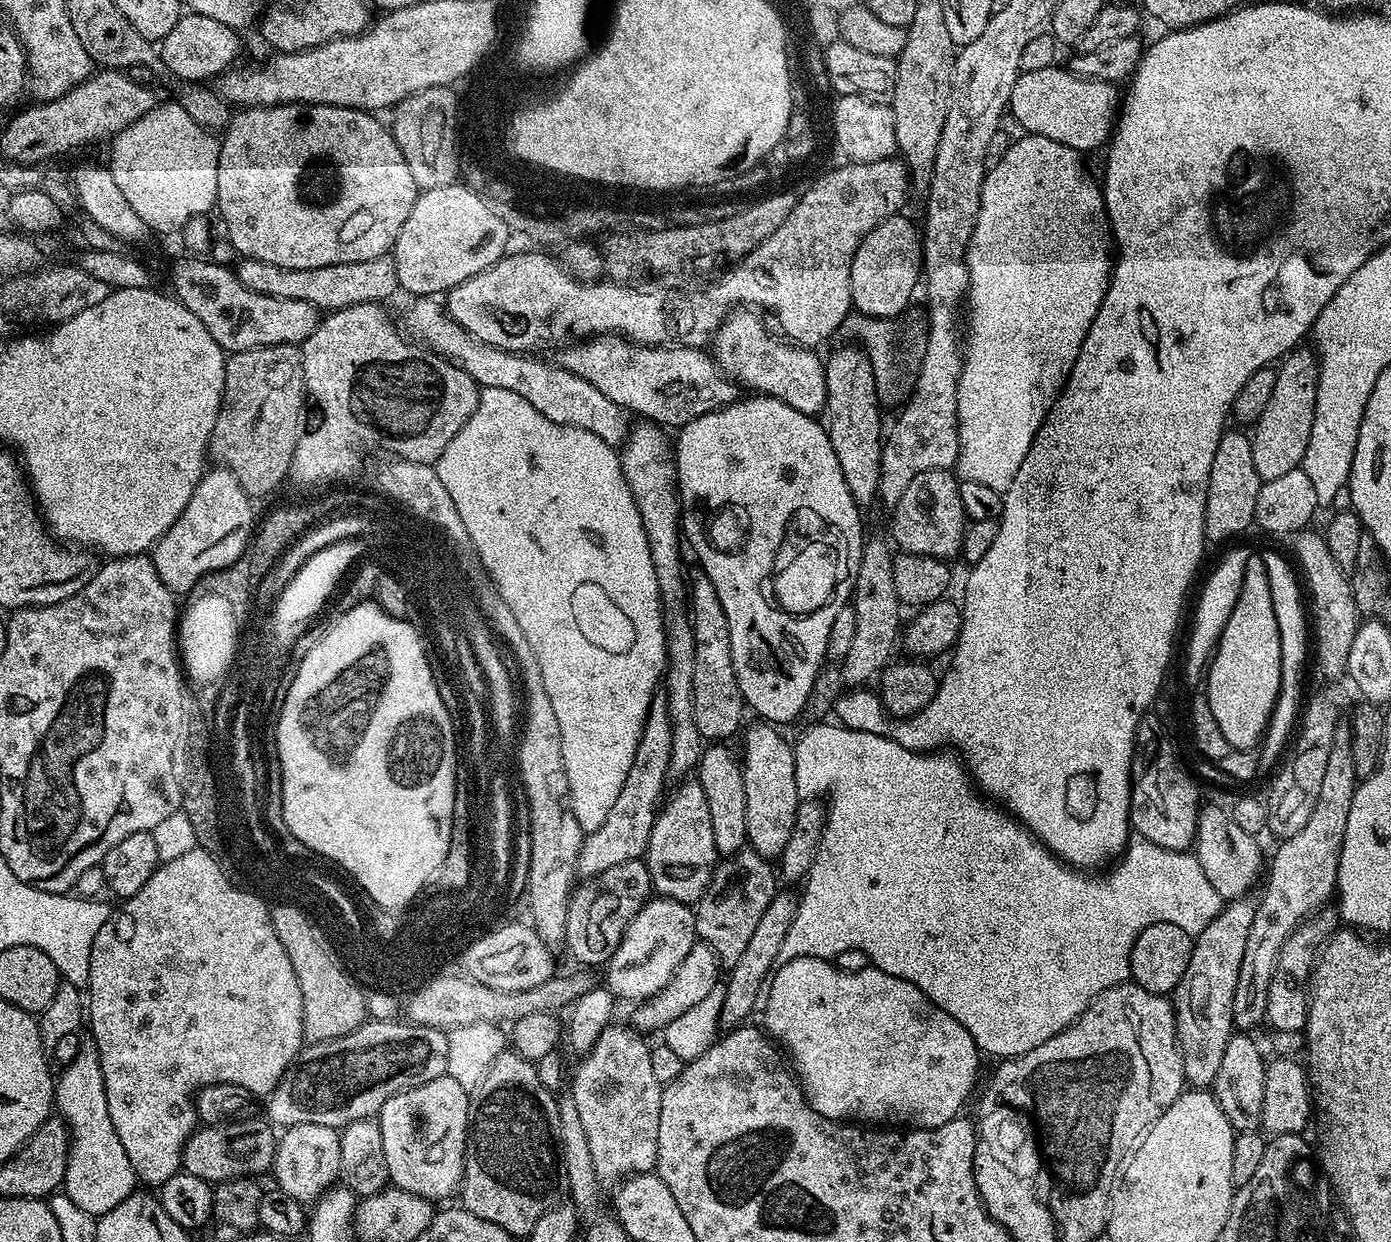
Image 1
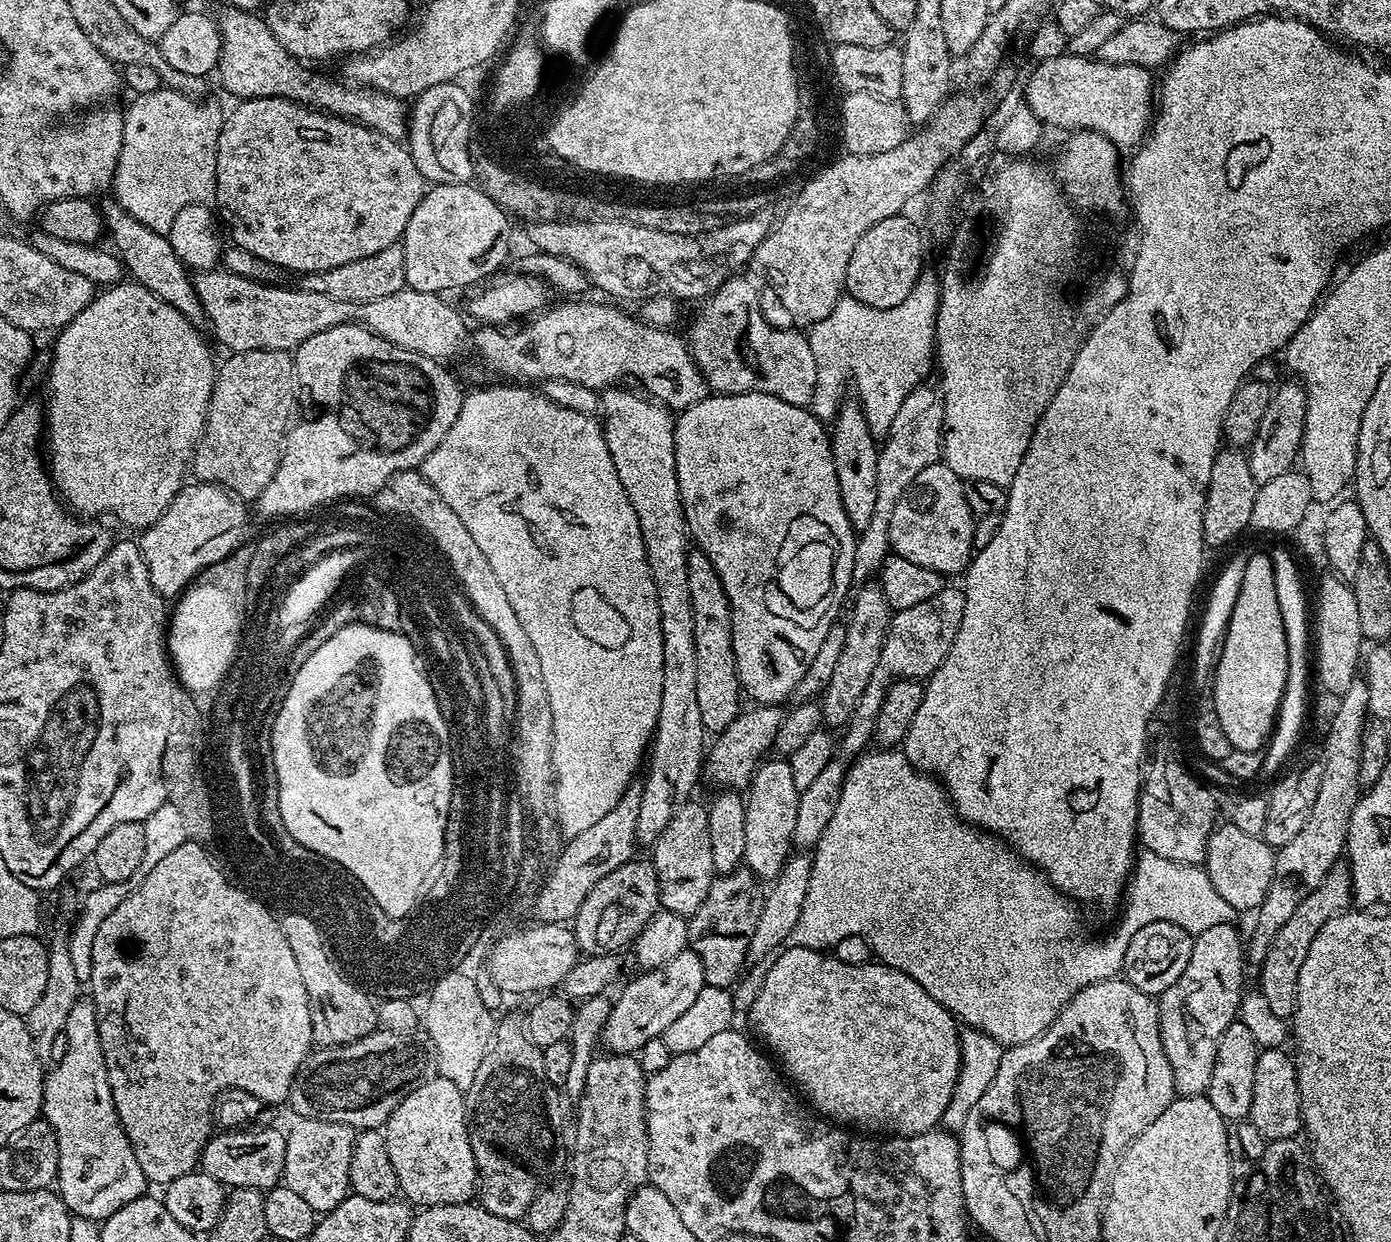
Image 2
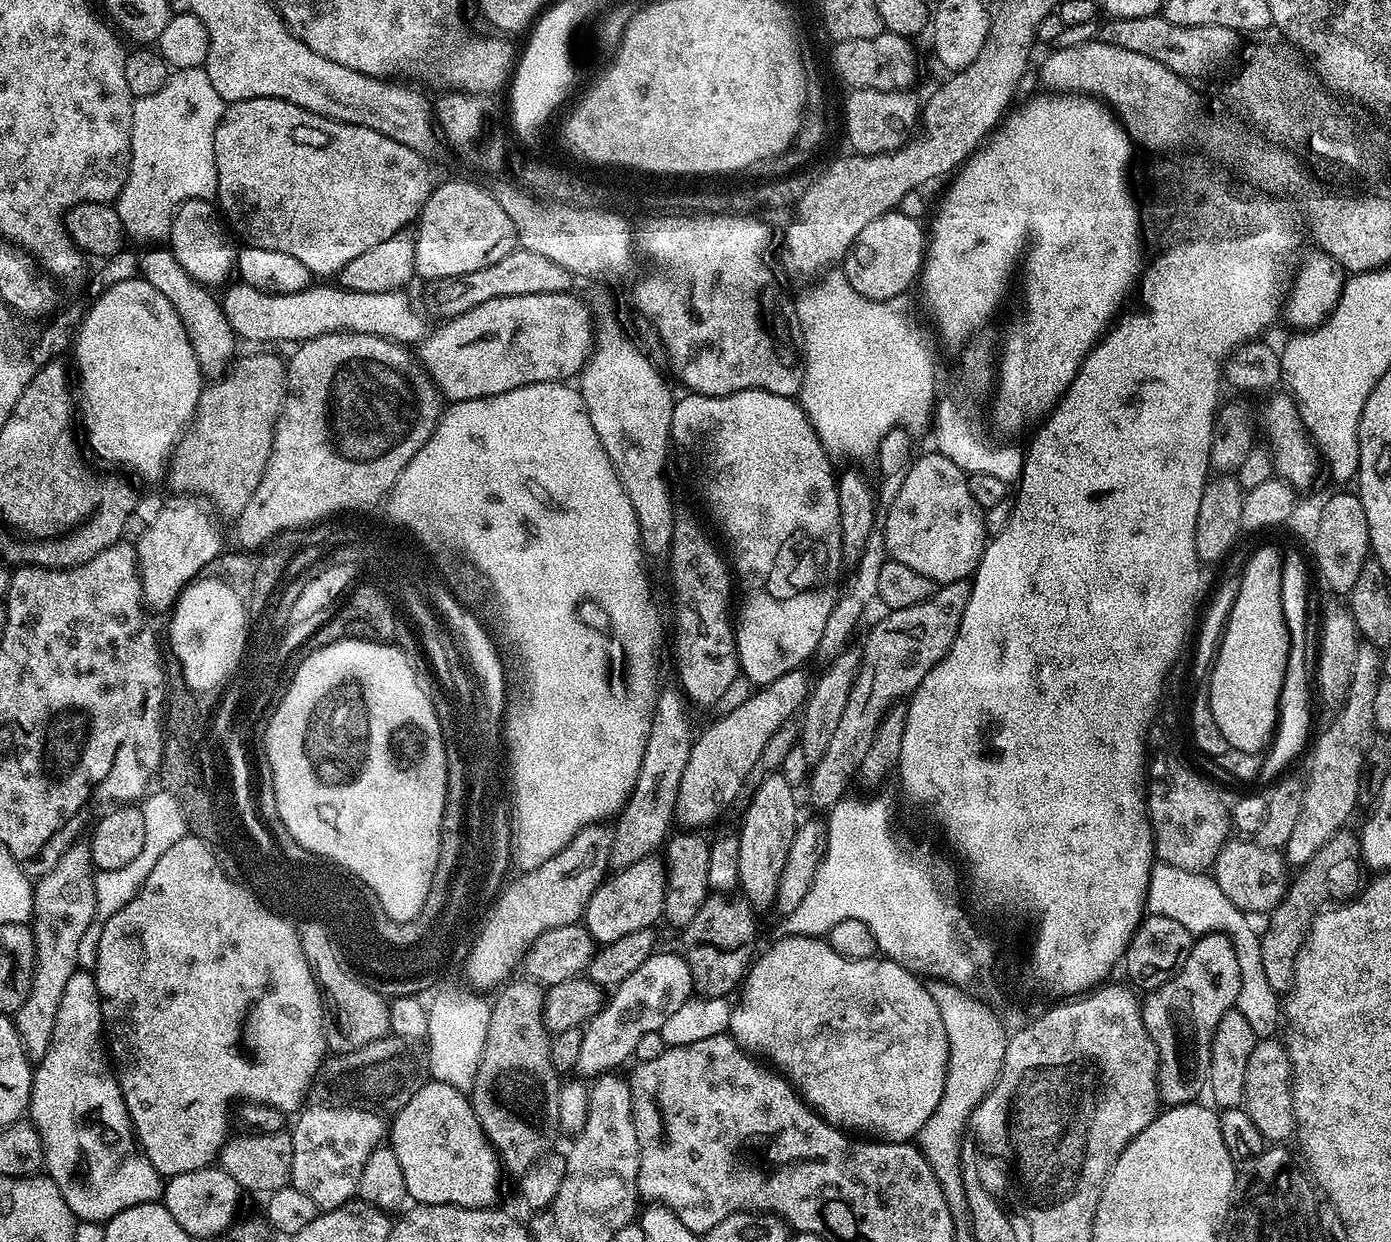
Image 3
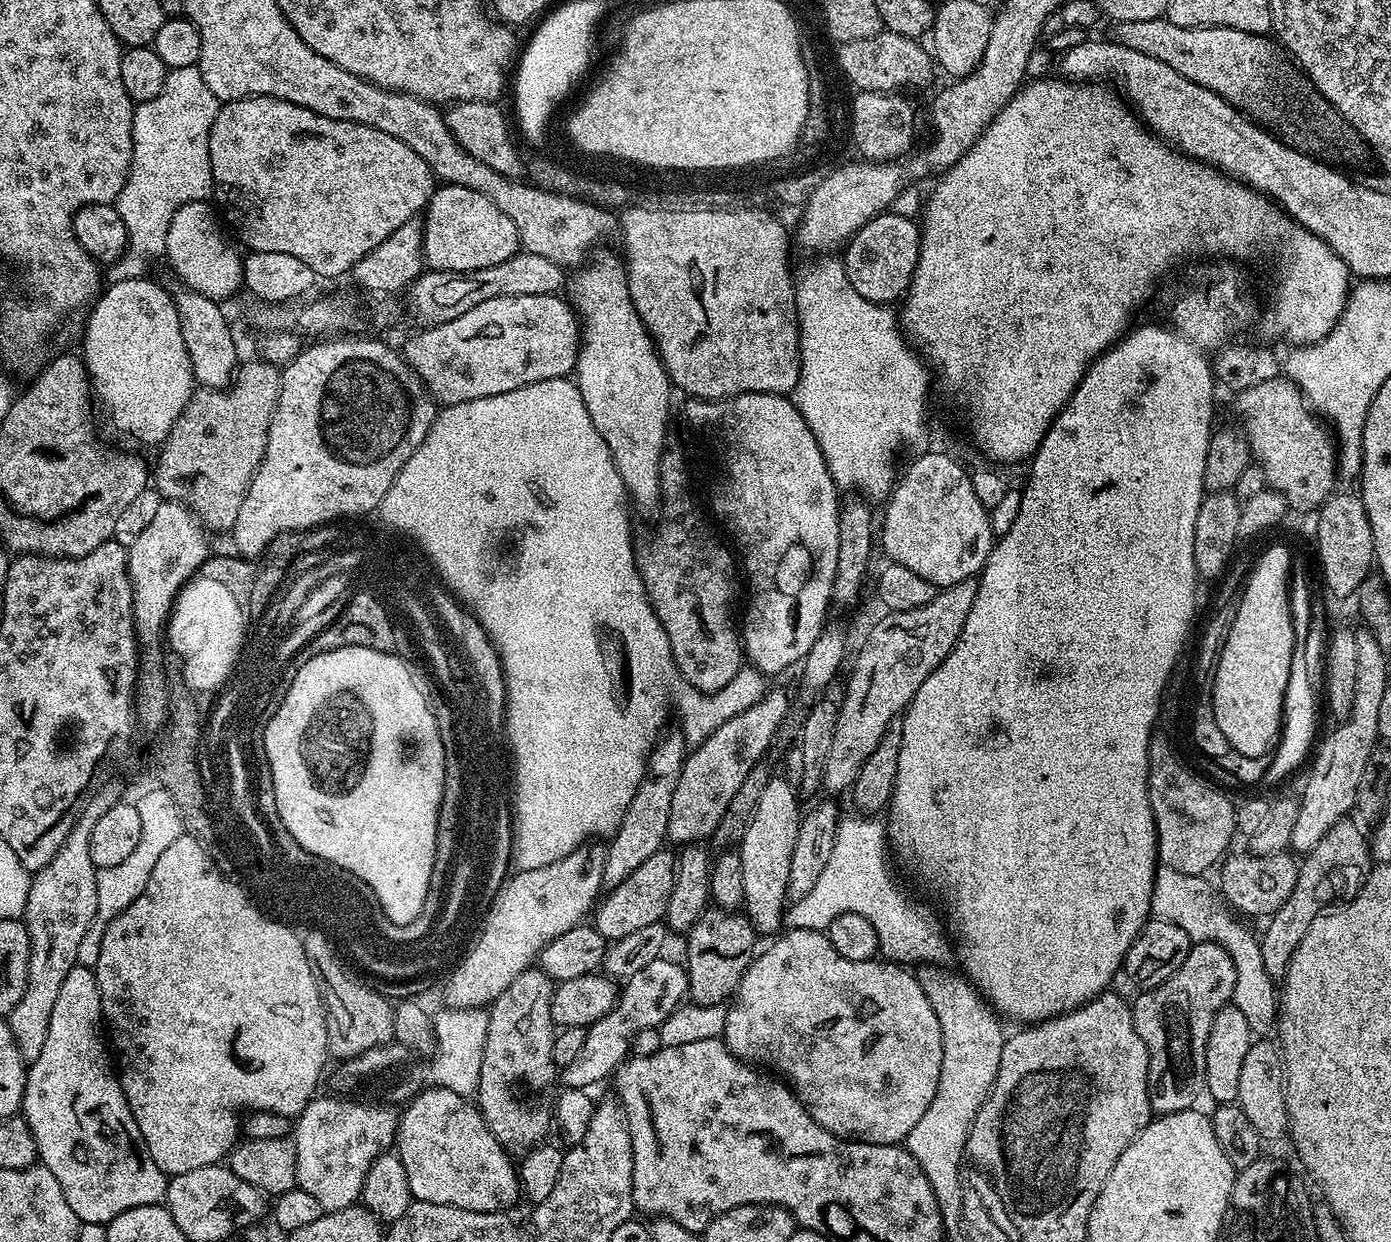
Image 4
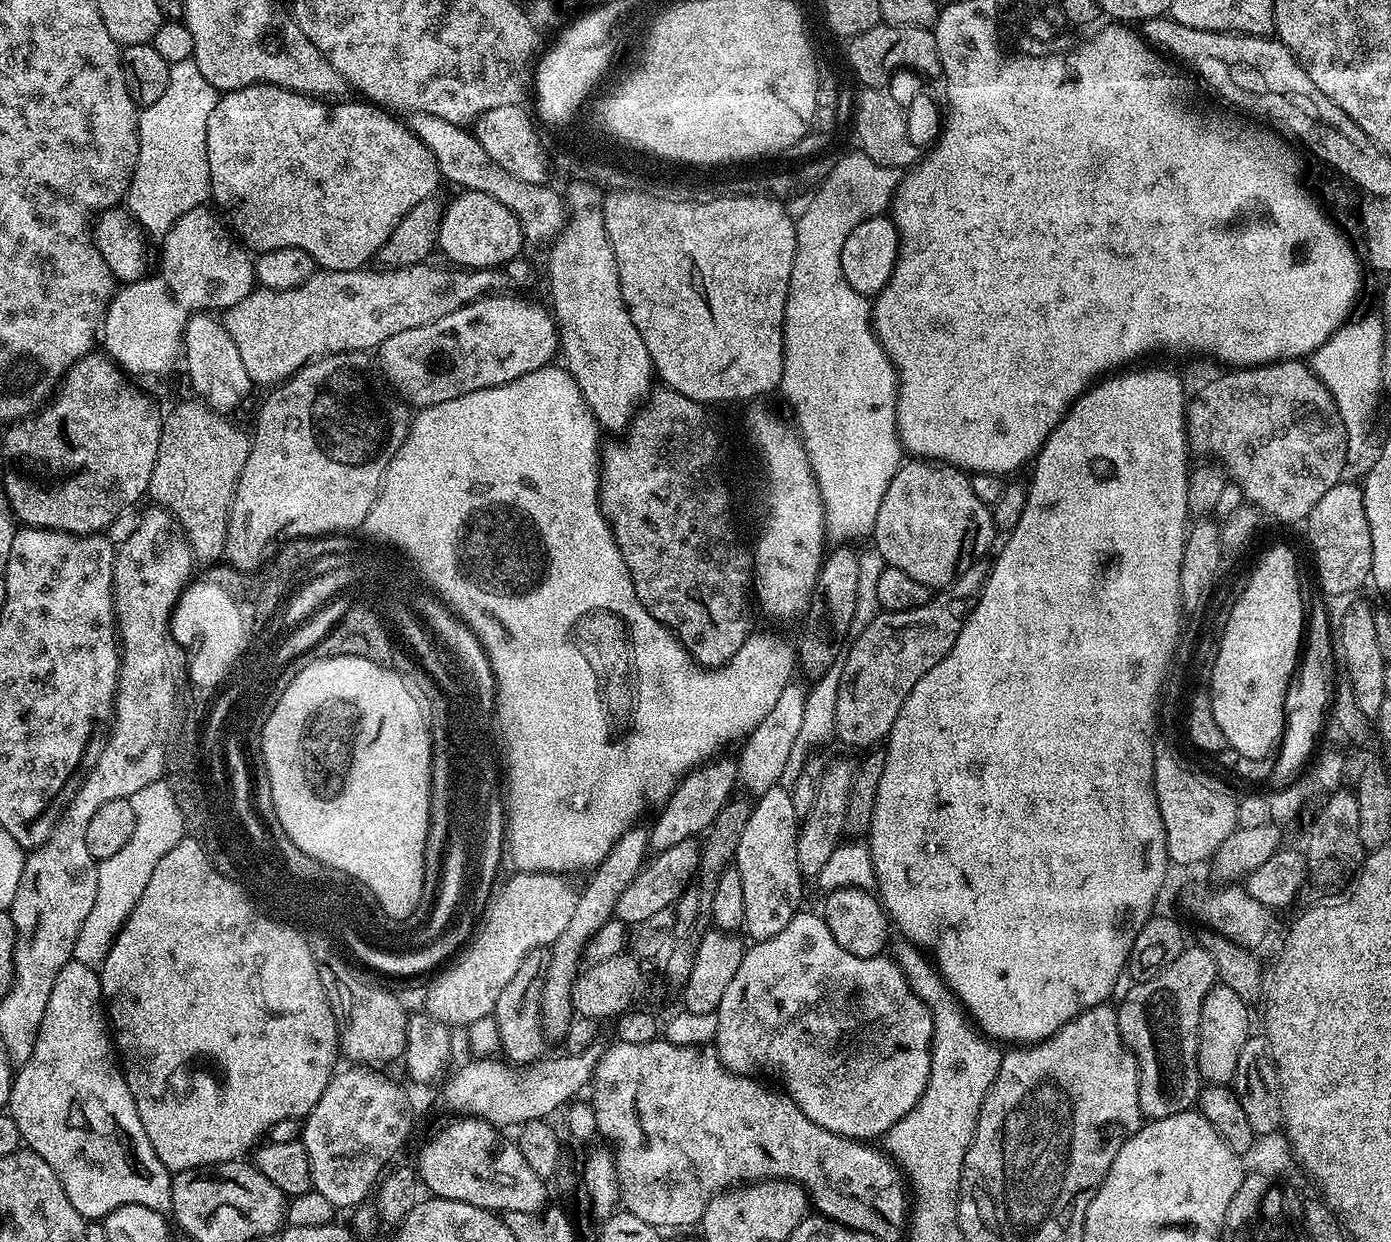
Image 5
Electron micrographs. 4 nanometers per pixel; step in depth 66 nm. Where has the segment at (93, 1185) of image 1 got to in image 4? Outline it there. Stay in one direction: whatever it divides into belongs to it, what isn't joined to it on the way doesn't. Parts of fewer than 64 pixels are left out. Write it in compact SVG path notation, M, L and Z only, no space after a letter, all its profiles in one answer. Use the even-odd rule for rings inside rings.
M79 966L72 968L58 989L42 1052L27 1065L20 1112L34 1134L39 1163L58 1178L58 1186L62 1186L70 1210L85 1224L107 1226L126 1210L160 1204L167 1197L169 1177L156 1165L154 1158L150 1158L138 1122L134 1122L134 1114L130 1114L120 1077L110 1063L103 1024L104 1011L95 971Z

